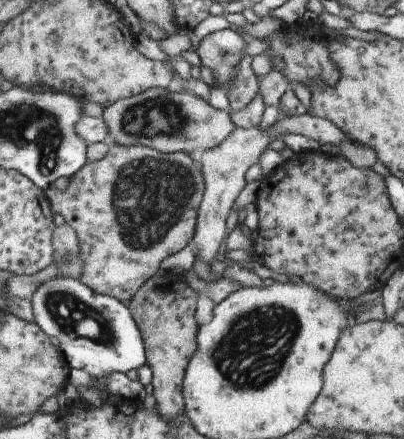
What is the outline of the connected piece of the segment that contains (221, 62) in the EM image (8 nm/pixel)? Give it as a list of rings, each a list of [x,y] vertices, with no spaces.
[[[224,28],[203,37],[197,47],[197,55],[201,60],[201,68],[212,69],[216,75],[216,85],[212,87],[210,105],[216,109],[231,110],[228,87],[232,83],[234,67],[245,57],[242,51],[249,42],[247,35],[234,28]]]

